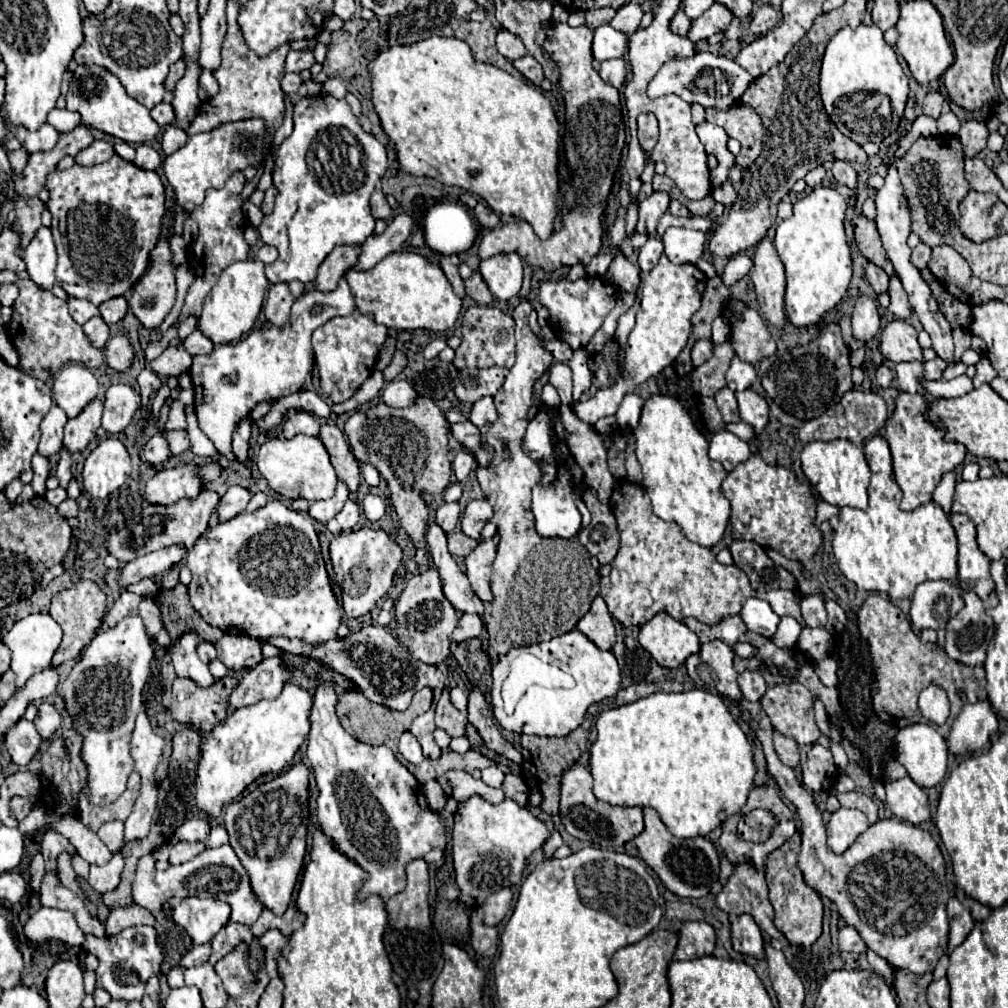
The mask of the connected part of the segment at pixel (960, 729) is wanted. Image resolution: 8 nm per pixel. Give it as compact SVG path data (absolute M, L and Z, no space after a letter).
M988 701L964 705L962 713L956 717L952 725L948 737L948 749L954 755L980 751L996 731L998 731L998 719L990 709Z

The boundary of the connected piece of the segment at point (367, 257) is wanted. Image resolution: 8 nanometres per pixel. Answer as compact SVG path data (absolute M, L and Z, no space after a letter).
M406 213L396 215L382 235L372 235L368 237L368 241L364 241L362 255L354 265L354 269L372 269L378 261L398 251L410 233L412 233L412 217Z

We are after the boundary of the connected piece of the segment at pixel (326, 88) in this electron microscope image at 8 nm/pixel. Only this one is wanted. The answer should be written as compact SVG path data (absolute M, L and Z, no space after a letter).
M328 79L322 83L322 91L336 97L336 99L344 99L344 95L348 93L346 91L346 85L340 81L340 79Z

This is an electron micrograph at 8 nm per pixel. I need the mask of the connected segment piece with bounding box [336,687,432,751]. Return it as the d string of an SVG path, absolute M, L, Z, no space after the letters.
M430 687L420 689L420 691L414 695L414 699L412 699L412 703L410 703L410 707L408 707L406 711L392 711L392 709L388 709L388 707L384 707L384 705L378 705L378 703L368 701L368 699L366 699L362 693L358 693L358 691L348 691L348 693L344 693L344 695L338 699L338 703L336 703L336 715L338 715L340 723L342 723L342 727L344 727L352 737L356 737L358 741L368 743L368 745L386 745L386 747L390 747L392 751L396 751L396 743L398 743L400 735L402 735L404 731L408 731L408 729L410 729L410 723L412 723L418 715L426 713L426 711L430 709L430 705L432 705L432 689L430 689Z

